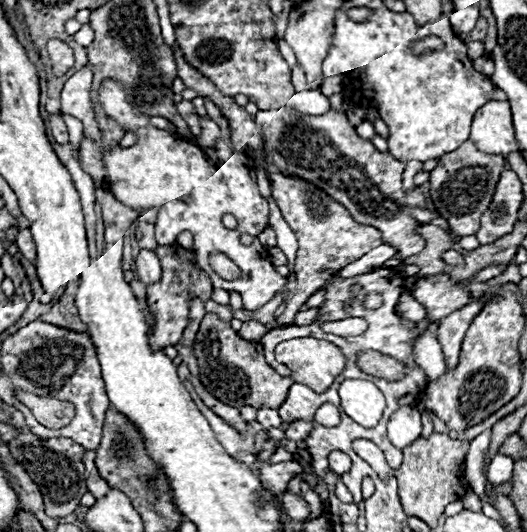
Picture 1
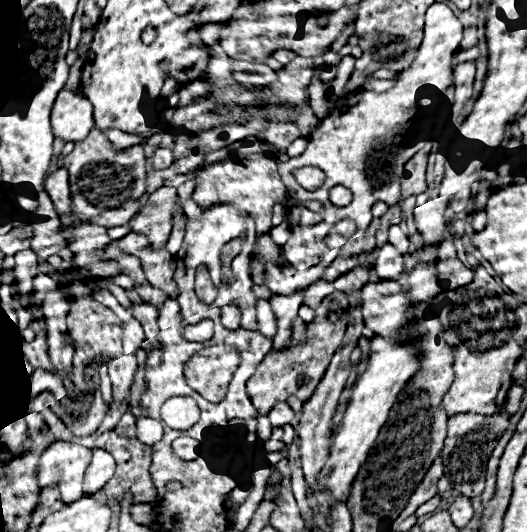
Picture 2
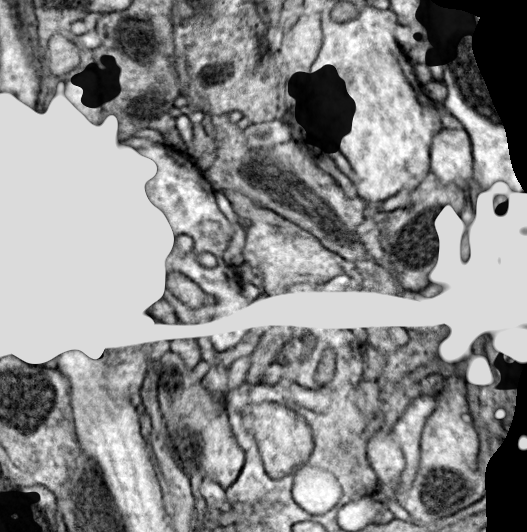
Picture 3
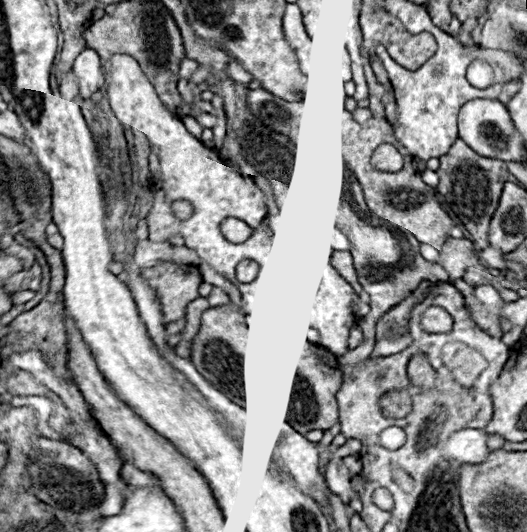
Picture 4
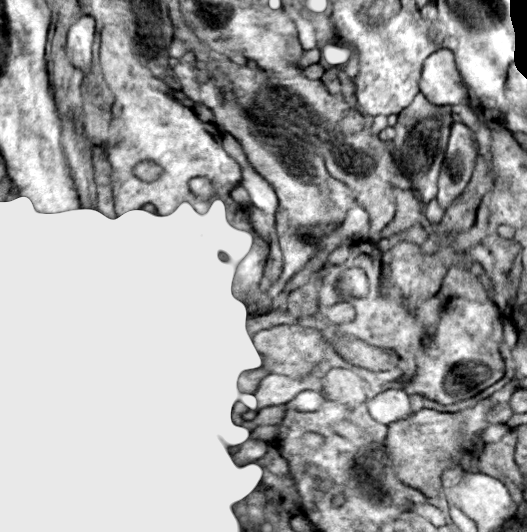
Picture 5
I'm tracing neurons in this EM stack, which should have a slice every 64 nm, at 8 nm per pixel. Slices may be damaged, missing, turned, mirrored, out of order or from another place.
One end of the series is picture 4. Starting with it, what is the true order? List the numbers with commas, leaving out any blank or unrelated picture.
4, 5, 1, 3, 2

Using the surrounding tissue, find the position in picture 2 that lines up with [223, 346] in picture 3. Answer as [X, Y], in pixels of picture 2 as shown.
[281, 289]

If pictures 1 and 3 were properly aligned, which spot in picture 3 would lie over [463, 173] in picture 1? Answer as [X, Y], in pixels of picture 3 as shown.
[424, 216]

